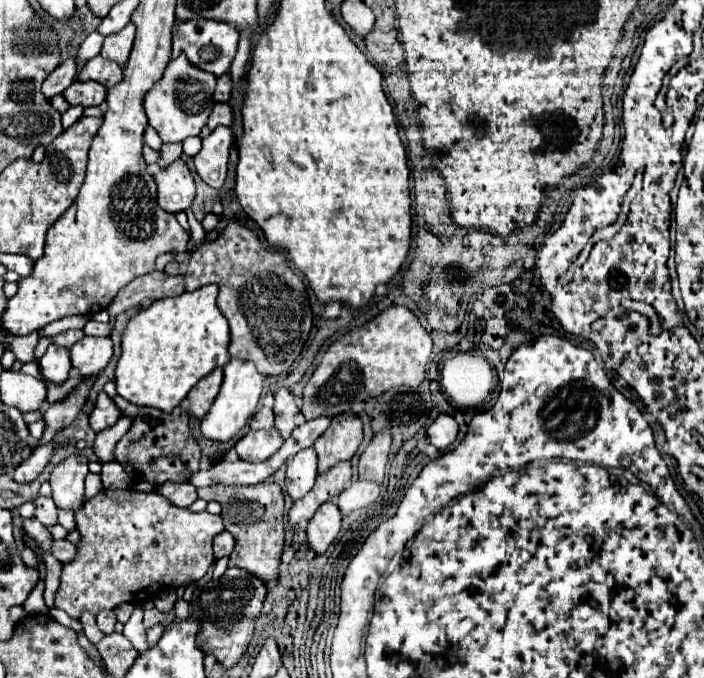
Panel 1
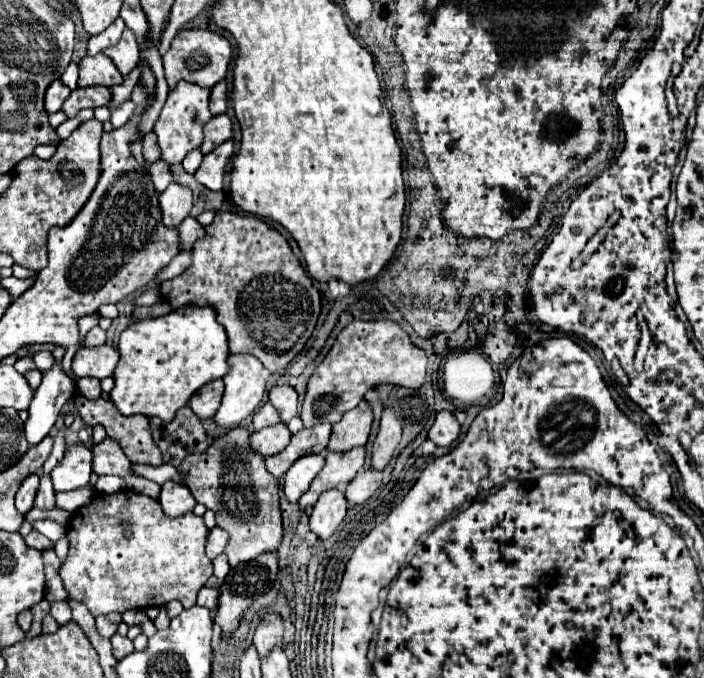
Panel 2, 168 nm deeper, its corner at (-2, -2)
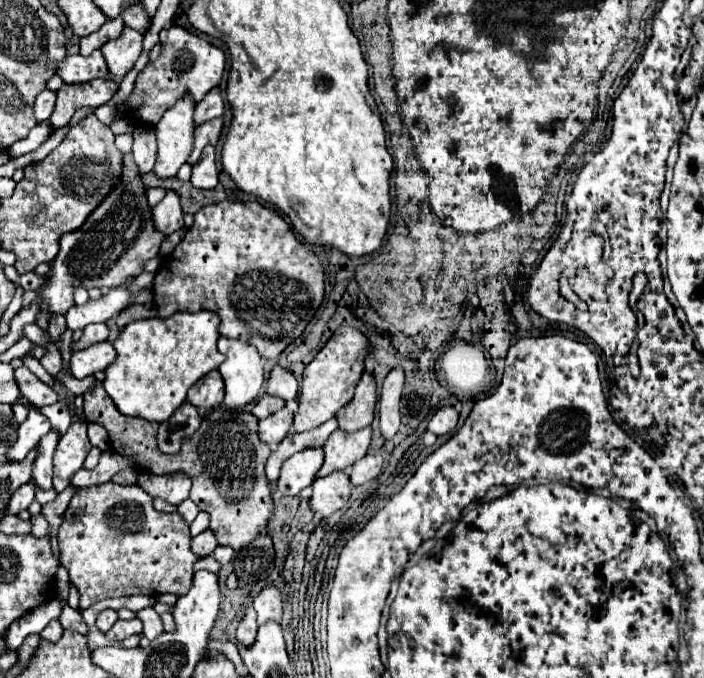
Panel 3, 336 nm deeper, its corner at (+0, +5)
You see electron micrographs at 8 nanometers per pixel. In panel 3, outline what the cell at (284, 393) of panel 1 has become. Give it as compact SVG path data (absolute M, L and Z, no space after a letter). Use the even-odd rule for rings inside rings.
M275 365L271 375L269 375L265 391L269 395L277 395L277 397L289 401L289 399L297 397L297 389L299 389L299 385L297 385L297 379L293 377L293 373L289 369L283 369L283 367Z

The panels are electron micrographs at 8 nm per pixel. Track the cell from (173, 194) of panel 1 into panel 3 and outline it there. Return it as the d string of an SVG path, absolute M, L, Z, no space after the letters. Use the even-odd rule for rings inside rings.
M167 191L163 201L153 209L153 225L163 235L171 235L183 227L181 203L173 191Z

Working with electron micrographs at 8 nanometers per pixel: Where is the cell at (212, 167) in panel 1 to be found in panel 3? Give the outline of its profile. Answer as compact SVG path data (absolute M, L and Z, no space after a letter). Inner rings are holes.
M207 145L201 153L201 159L193 165L191 183L197 189L213 189L219 183L219 173L215 165L215 147Z

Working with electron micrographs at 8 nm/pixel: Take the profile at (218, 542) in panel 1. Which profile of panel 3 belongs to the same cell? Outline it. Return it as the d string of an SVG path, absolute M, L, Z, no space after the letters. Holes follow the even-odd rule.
M203 531L197 537L193 537L193 541L191 541L191 551L197 557L211 555L215 551L215 547L217 547L217 539L215 539L215 535L211 531Z

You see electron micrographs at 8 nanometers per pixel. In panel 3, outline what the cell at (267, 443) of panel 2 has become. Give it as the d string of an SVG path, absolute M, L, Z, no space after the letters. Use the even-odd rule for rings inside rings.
M283 407L281 411L259 421L259 439L271 447L277 447L287 437L291 423L293 423L293 413L287 407Z

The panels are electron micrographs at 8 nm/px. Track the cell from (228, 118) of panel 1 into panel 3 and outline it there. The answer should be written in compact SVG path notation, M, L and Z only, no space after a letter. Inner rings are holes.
M211 119L203 125L199 125L195 129L195 141L193 141L193 151L191 151L191 157L189 157L189 165L195 165L203 147L209 145L209 143L217 143L219 141L219 135L221 135L221 129L223 129L223 119Z

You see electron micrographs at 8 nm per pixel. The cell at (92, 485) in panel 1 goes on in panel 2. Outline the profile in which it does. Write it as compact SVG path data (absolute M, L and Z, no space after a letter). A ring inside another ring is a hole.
M85 486L85 488L79 488L75 492L65 492L65 494L57 494L57 508L63 508L67 512L75 512L79 508L83 508L87 502L91 502L95 496L95 490L93 486Z

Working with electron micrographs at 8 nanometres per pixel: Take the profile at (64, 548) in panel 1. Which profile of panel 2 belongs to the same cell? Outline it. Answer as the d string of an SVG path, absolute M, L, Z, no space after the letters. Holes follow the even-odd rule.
M33 530L27 538L25 538L25 544L27 546L31 546L31 548L35 548L35 550L39 550L39 552L45 552L45 550L51 550L53 548L53 542L49 540L49 538L45 538L41 532L37 532L37 530Z

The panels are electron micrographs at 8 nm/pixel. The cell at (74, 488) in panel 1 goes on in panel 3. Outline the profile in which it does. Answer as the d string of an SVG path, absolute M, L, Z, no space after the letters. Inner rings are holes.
M81 421L71 423L67 433L61 435L53 455L53 467L55 467L53 489L57 493L69 487L73 473L83 467L83 461L89 451L91 451L91 443L87 437L87 425Z

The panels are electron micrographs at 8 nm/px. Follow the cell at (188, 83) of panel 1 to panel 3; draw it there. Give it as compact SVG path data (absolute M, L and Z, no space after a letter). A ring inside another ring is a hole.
M189 95L179 99L157 123L157 143L159 143L159 157L153 167L153 173L159 179L175 177L179 167L189 159L193 147L193 111L195 103Z

